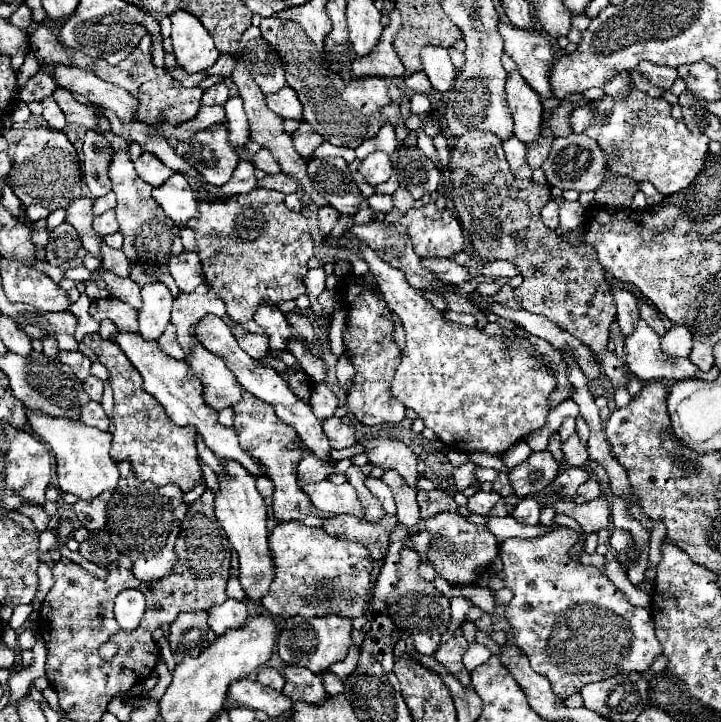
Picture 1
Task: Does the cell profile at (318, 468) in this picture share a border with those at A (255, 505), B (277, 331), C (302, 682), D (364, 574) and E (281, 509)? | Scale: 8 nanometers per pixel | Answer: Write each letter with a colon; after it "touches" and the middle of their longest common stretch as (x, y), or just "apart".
A: apart
B: apart
C: apart
D: apart
E: touches (297, 474)

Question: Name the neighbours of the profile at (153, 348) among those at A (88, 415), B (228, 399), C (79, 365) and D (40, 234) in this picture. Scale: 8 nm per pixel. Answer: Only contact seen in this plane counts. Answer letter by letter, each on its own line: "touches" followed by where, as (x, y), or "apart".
A: apart
B: touches (201, 385)
C: apart
D: apart

